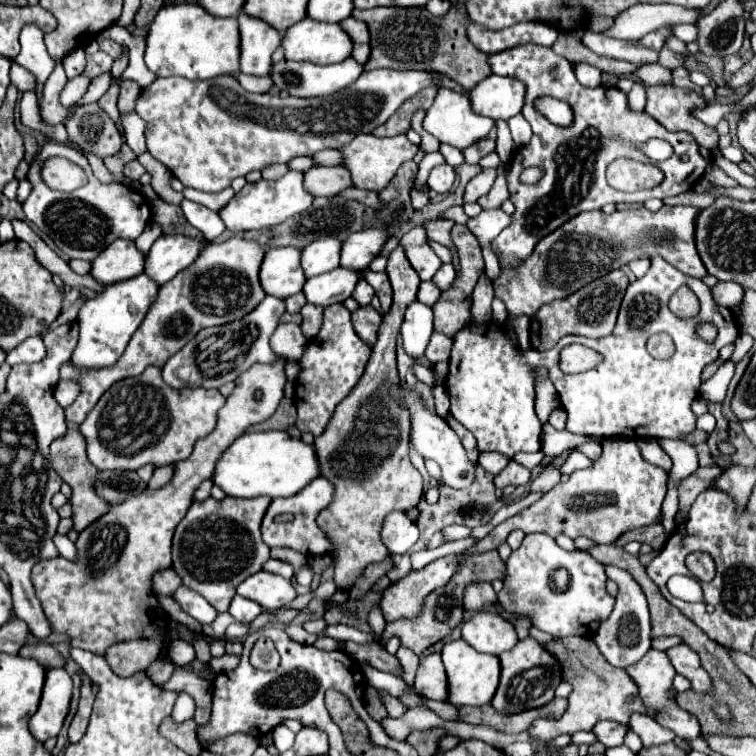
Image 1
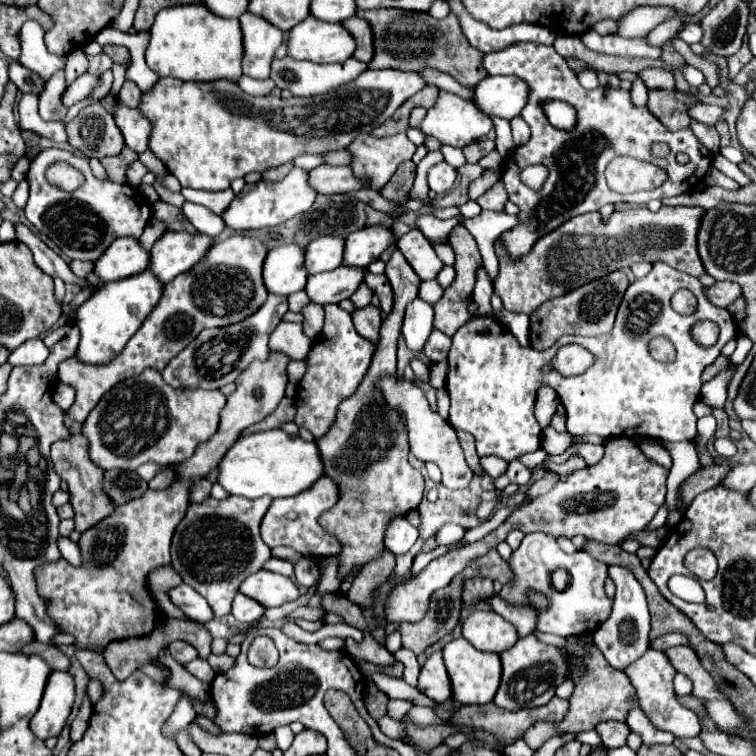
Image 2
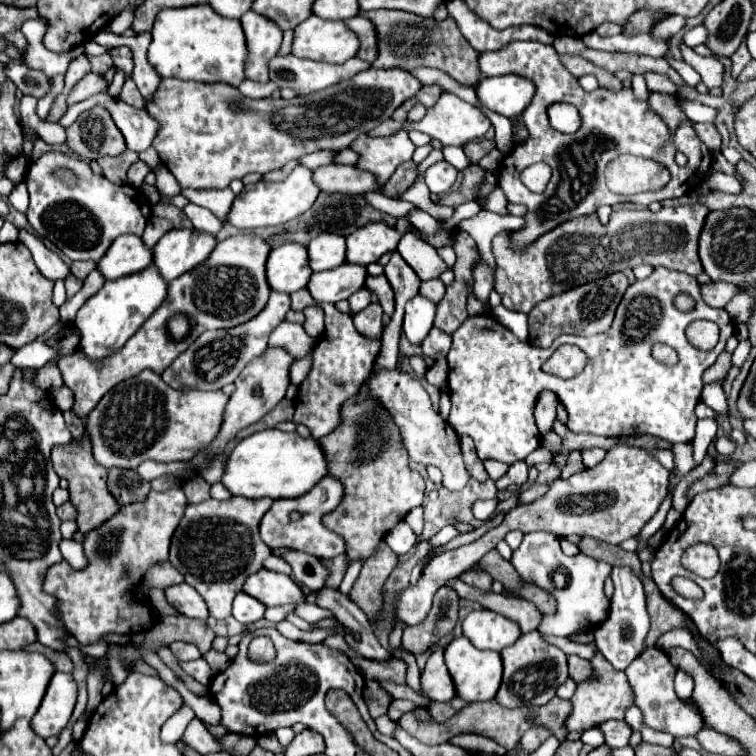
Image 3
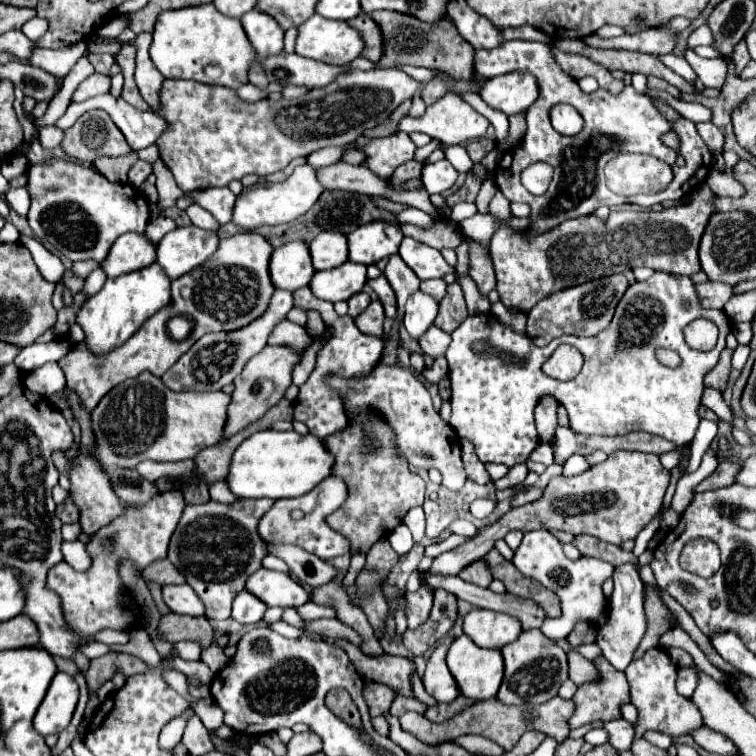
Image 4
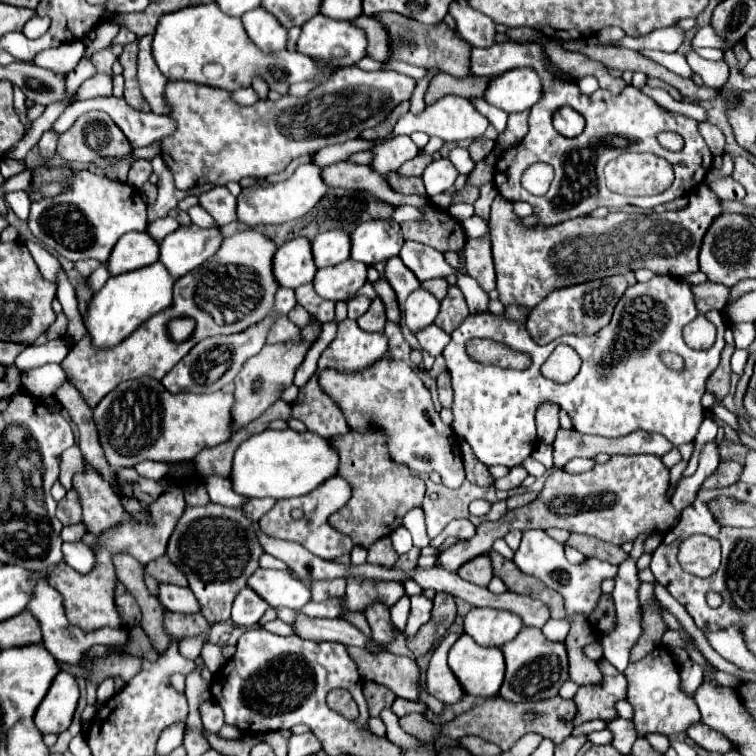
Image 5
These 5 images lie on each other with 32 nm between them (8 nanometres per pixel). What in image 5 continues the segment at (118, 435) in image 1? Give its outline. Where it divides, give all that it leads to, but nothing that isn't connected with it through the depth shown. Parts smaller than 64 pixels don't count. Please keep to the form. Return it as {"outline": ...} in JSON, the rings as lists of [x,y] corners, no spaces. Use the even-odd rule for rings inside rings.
{"outline":[[[142,376],[118,384],[94,410],[94,424],[100,436],[106,462],[112,468],[134,468],[142,460],[184,462],[200,450],[222,444],[230,438],[232,394],[168,392],[162,382]]]}

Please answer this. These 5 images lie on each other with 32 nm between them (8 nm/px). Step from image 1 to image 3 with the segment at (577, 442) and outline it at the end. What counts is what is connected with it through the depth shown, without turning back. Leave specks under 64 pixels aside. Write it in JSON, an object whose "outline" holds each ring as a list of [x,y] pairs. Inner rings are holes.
{"outline":[[[550,430],[550,432],[542,438],[542,444],[544,444],[544,448],[548,448],[552,454],[560,454],[560,450],[562,450],[562,438],[560,438],[554,430]]]}

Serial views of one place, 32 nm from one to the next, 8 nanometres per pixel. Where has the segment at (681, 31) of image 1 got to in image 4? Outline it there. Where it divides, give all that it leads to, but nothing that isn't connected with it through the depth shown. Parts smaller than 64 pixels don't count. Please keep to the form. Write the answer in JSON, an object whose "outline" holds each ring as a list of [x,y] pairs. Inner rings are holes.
{"outline":[[[700,26],[696,28],[690,36],[688,36],[688,46],[696,48],[696,46],[710,46],[712,44],[712,32],[708,32],[708,26]]]}

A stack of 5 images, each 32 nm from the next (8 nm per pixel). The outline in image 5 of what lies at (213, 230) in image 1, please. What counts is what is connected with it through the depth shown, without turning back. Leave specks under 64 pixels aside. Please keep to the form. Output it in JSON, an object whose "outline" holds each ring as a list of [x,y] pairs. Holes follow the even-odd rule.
{"outline":[[[192,206],[192,208],[188,210],[188,216],[192,218],[192,224],[196,224],[196,226],[202,226],[202,228],[212,228],[212,226],[216,226],[216,220],[214,220],[202,206]]]}

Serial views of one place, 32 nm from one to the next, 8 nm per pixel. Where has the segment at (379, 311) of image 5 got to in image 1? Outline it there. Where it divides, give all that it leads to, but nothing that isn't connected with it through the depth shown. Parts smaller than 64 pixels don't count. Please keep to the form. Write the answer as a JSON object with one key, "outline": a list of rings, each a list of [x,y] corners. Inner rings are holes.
{"outline":[[[362,306],[356,312],[352,312],[352,324],[356,334],[368,344],[374,346],[376,342],[376,332],[382,322],[382,316],[372,308],[372,306]]]}

